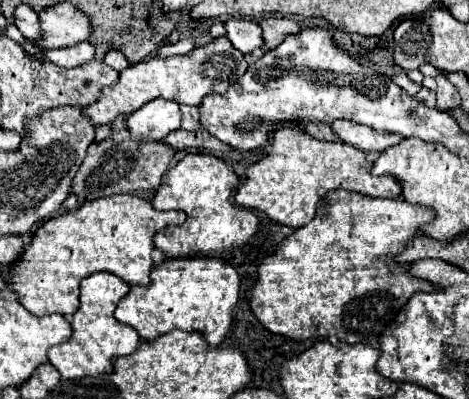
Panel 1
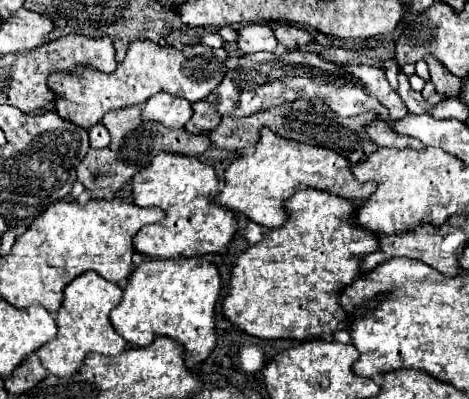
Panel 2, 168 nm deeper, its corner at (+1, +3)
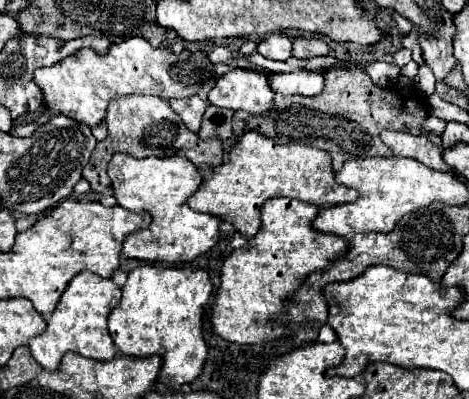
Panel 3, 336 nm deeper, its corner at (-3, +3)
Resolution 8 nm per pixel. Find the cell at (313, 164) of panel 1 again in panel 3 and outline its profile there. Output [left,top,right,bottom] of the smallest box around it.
[189,132,359,238]

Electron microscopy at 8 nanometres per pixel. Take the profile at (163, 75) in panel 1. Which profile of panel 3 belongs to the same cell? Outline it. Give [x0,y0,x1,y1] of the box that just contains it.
[15,36,213,138]

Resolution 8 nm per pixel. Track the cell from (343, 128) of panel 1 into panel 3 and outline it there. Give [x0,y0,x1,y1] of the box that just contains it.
[381,130,453,172]

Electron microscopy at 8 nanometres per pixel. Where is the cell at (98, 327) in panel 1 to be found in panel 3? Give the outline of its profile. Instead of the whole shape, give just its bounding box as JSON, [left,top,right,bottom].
[29,272,121,372]

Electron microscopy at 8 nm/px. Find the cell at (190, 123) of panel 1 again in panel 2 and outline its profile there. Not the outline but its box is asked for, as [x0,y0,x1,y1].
[185,100,221,134]

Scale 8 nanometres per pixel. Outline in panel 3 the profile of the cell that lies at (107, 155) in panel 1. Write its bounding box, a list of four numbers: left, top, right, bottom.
[83,96,223,192]

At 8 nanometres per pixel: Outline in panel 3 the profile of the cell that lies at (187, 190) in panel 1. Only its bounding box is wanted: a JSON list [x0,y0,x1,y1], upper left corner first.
[109,154,221,264]

